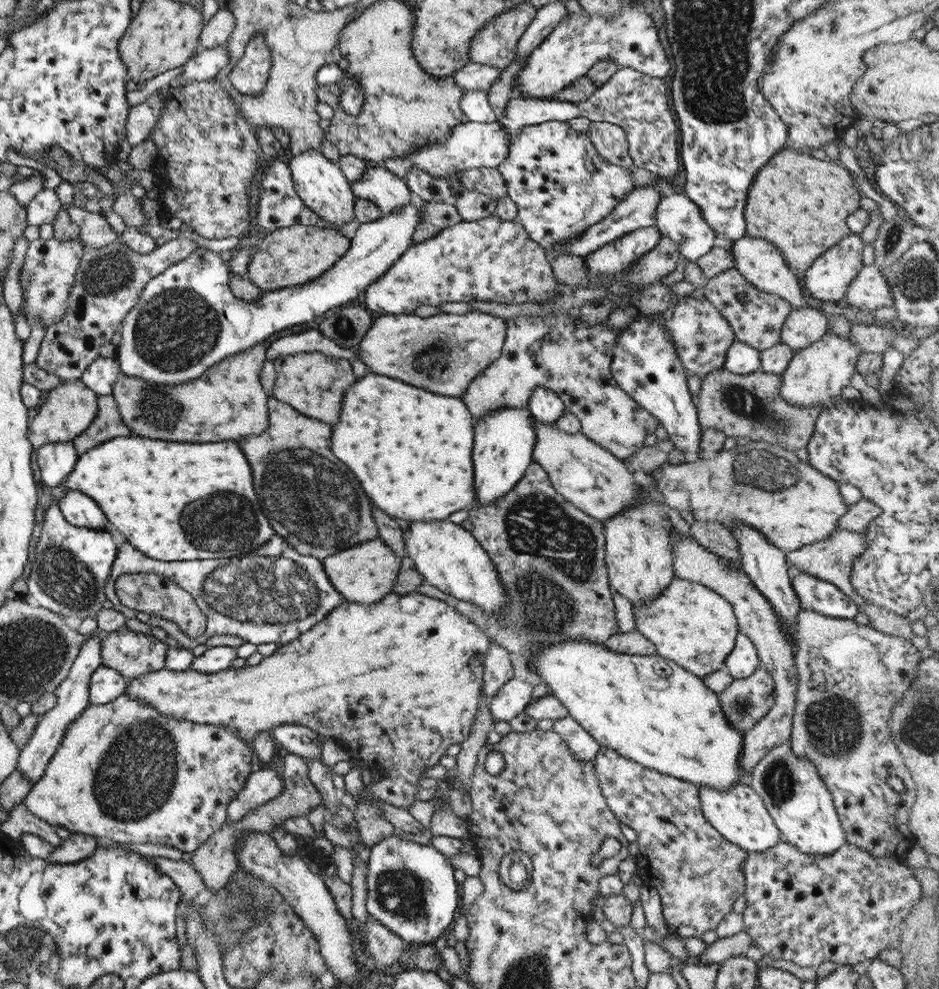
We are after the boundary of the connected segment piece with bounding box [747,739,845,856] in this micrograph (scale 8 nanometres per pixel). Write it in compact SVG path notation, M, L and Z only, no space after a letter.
M785 740L777 748L771 748L763 758L752 767L748 773L747 784L761 797L769 816L773 819L779 831L781 841L792 844L798 852L813 856L825 856L831 854L840 844L845 842L845 835L840 825L837 812L832 803L831 793L827 790L826 783L819 776L814 764L807 759L791 752L791 744Z

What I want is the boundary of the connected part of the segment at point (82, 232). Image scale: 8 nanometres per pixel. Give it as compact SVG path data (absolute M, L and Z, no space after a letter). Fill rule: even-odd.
M72 204L63 206L69 219L76 225L76 237L88 248L101 248L117 240L118 234L97 212L87 212Z

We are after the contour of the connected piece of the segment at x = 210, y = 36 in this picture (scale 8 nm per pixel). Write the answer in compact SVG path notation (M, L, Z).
M219 8L207 24L202 25L198 36L198 48L208 49L217 45L224 45L234 29L234 16L227 10Z

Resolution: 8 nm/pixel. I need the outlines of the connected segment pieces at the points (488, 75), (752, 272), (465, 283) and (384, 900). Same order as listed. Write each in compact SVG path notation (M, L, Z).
M468 62L451 74L451 77L455 84L464 91L482 90L486 92L491 88L491 84L499 78L499 74L501 74L501 70L498 68Z
M747 234L727 244L733 259L733 268L743 276L745 281L750 282L761 292L771 293L777 295L781 300L786 300L793 309L807 307L797 278L795 278L793 271L785 265L780 250L777 250L774 244L769 244L759 238L751 238Z
M494 214L491 216L485 216L479 220L473 221L459 221L457 224L443 228L435 236L428 238L418 243L412 243L409 248L403 252L402 256L399 256L398 260L395 260L394 264L391 264L391 268L387 269L377 280L374 280L371 284L367 285L363 291L363 304L365 308L369 310L374 316L383 315L399 315L399 314L412 314L413 310L421 304L427 304L427 306L439 306L443 302L471 302L471 300L481 300L481 302L497 302L497 304L521 304L524 302L536 302L544 303L546 298L550 298L554 292L556 292L556 285L558 284L551 274L551 268L549 262L550 257L548 254L533 240L530 239L525 229L516 220L511 222L501 220Z
M399 831L378 840L367 849L366 854L365 908L373 920L380 922L403 942L414 947L432 945L439 936L451 929L458 912L460 893L459 885L452 876L453 868L446 855L437 852L429 844L419 845L401 837Z

